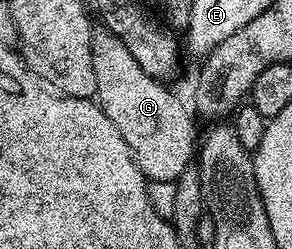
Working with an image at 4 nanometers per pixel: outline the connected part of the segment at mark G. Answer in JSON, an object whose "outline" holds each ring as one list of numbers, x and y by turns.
{"outline":[[105,29,98,30,93,36,92,62,95,66,97,102,123,135,133,153,133,161,148,180,176,182,179,175,190,168,197,149,195,123,186,105,165,87,167,85,164,82,147,75,122,41]]}

